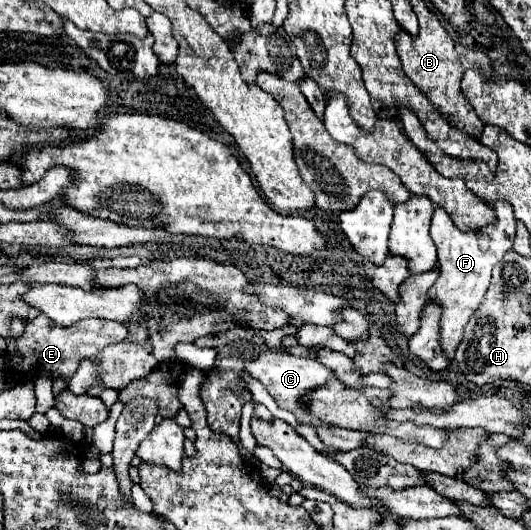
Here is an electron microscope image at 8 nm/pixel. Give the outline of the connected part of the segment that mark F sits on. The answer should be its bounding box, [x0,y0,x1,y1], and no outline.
[429,203,515,359]

